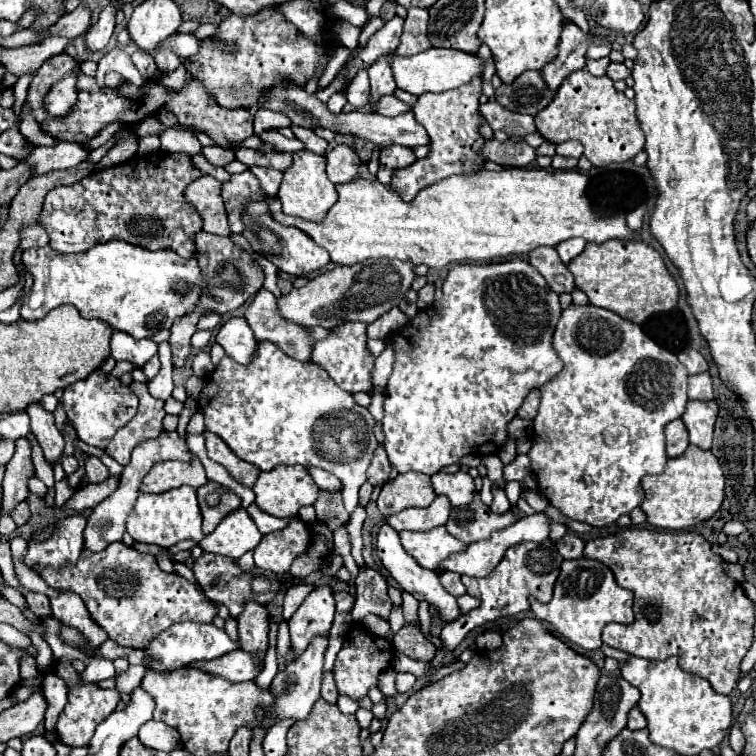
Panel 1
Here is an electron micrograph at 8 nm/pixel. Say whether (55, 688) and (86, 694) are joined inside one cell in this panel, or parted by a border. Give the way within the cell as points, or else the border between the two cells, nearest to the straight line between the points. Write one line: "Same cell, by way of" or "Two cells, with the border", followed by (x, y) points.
Two cells, with the border (53, 670), (56, 675), (65, 679), (68, 686), (68, 702), (58, 717), (54, 733)

